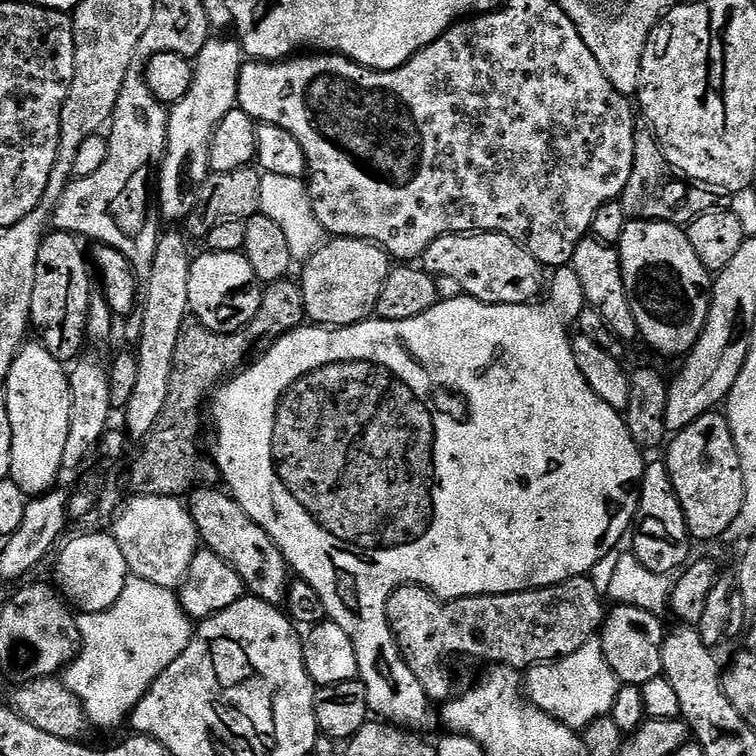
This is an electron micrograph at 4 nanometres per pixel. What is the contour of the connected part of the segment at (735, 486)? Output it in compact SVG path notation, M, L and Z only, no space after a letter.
M716 410L702 414L690 422L690 426L675 433L671 440L667 445L666 467L678 494L689 536L696 542L723 537L734 518L738 518L744 501L742 462L734 446L727 415Z

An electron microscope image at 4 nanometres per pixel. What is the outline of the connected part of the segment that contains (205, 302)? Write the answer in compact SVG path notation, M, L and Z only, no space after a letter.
M204 250L201 256L193 259L188 306L191 315L210 331L233 333L247 328L258 314L263 297L264 288L243 251L222 253Z

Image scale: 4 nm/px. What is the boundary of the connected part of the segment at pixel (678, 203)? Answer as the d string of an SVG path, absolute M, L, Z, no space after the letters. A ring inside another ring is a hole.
M647 126L637 127L634 134L634 170L630 170L630 182L619 198L622 210L629 220L657 220L667 224L687 226L704 212L711 212L726 200L724 189L698 182L677 170L664 157L664 151L656 136Z

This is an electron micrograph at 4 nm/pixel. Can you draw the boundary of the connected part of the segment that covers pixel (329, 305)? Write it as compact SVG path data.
M337 236L321 244L303 265L302 270L304 270L304 277L299 277L298 283L304 299L305 317L316 326L345 328L351 324L361 324L375 313L378 294L382 294L382 286L386 286L386 278L390 271L390 257L373 240Z

